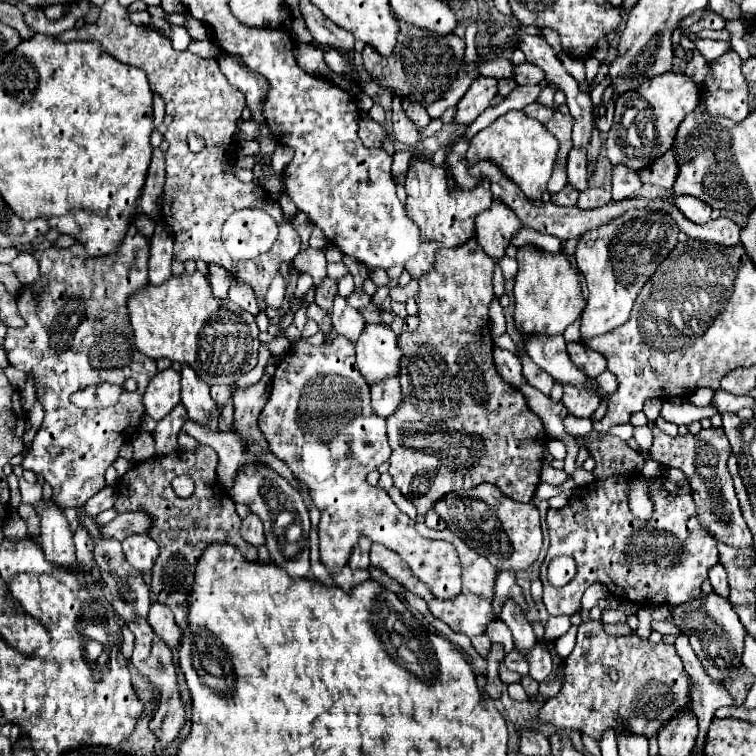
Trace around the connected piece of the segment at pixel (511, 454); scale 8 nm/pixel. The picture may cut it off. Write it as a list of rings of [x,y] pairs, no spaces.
[[[475,238],[463,246],[439,250],[433,270],[419,278],[419,328],[399,336],[401,348],[401,404],[387,418],[387,436],[391,446],[389,474],[393,486],[425,516],[433,504],[447,494],[465,494],[479,484],[495,484],[505,498],[531,502],[539,484],[543,466],[545,428],[535,416],[523,394],[507,386],[493,364],[493,338],[489,334],[489,302],[493,300],[491,256],[483,252]]]

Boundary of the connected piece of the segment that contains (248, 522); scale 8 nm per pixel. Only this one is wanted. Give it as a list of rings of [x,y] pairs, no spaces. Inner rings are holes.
[[[249,514],[243,522],[241,522],[241,534],[247,542],[251,542],[251,546],[263,546],[265,544],[265,536],[263,536],[263,522],[255,516]]]

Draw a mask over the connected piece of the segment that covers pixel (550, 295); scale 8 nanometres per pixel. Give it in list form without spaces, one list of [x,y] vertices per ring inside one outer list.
[[[523,246],[517,254],[519,272],[515,276],[515,328],[521,338],[543,334],[543,336],[557,336],[563,334],[569,324],[573,324],[583,308],[585,298],[581,294],[581,286],[577,280],[577,272],[573,264],[561,254],[551,254],[537,250],[535,246]]]

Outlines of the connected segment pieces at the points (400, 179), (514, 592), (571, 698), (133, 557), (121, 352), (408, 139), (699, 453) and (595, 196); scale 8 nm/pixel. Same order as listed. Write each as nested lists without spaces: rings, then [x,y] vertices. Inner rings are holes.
[[[399,150],[395,156],[393,156],[393,176],[395,176],[395,182],[397,184],[403,184],[405,182],[405,172],[409,170],[409,162],[411,158],[415,156],[421,156],[419,152],[415,150]]]
[[[503,570],[503,572],[499,572],[499,576],[497,576],[497,580],[495,580],[495,602],[493,602],[495,616],[499,616],[501,606],[503,606],[505,598],[509,598],[509,596],[515,598],[515,602],[517,602],[521,608],[525,608],[525,598],[523,598],[521,588],[519,588],[519,584],[517,584],[517,580],[515,580],[515,572]]]
[[[589,620],[579,626],[577,644],[565,660],[563,690],[545,702],[537,712],[537,726],[569,728],[601,740],[603,732],[615,728],[615,718],[623,714],[623,722],[647,738],[657,736],[659,728],[675,718],[677,710],[691,710],[691,678],[673,644],[651,644],[635,632],[629,636],[609,636],[601,620]],[[609,668],[617,670],[617,682],[609,678]]]
[[[133,534],[123,542],[123,554],[127,562],[141,574],[151,572],[155,558],[159,556],[159,546],[147,534]]]
[[[131,226],[117,252],[103,258],[87,256],[81,244],[73,244],[69,248],[51,246],[43,252],[33,250],[33,256],[39,262],[39,278],[33,284],[27,284],[17,298],[17,308],[21,318],[25,320],[25,326],[9,328],[3,342],[9,364],[33,376],[37,398],[41,400],[45,410],[43,424],[21,466],[23,470],[31,470],[33,474],[43,476],[45,482],[51,484],[53,502],[59,508],[81,508],[93,494],[105,488],[105,470],[119,456],[121,446],[135,436],[141,424],[141,416],[145,414],[145,408],[141,404],[143,390],[147,388],[147,382],[151,382],[151,378],[157,374],[155,360],[141,354],[135,346],[127,312],[127,300],[147,284],[149,240],[139,234],[135,226]],[[129,378],[135,380],[137,390],[121,392],[119,404],[111,408],[83,410],[69,400],[69,396],[77,390],[83,390],[83,386],[99,382],[123,386]]]
[[[393,98],[393,134],[399,142],[403,142],[407,146],[413,146],[419,142],[417,126],[411,120],[407,120],[399,98]]]
[[[653,428],[653,436],[655,436],[653,448],[651,448],[653,460],[657,460],[661,466],[679,468],[681,472],[685,472],[691,484],[691,496],[697,506],[699,522],[703,522],[709,534],[715,540],[735,546],[735,548],[753,548],[753,536],[739,510],[739,500],[735,496],[733,478],[727,470],[727,458],[731,454],[731,446],[729,446],[729,440],[723,428],[719,430],[707,428],[707,430],[701,430],[701,434],[697,436],[685,434],[685,436],[675,436],[675,438],[667,436],[659,428]]]
[[[587,188],[579,194],[577,198],[577,206],[579,208],[599,208],[605,206],[611,200],[611,192],[603,190],[603,188]]]

